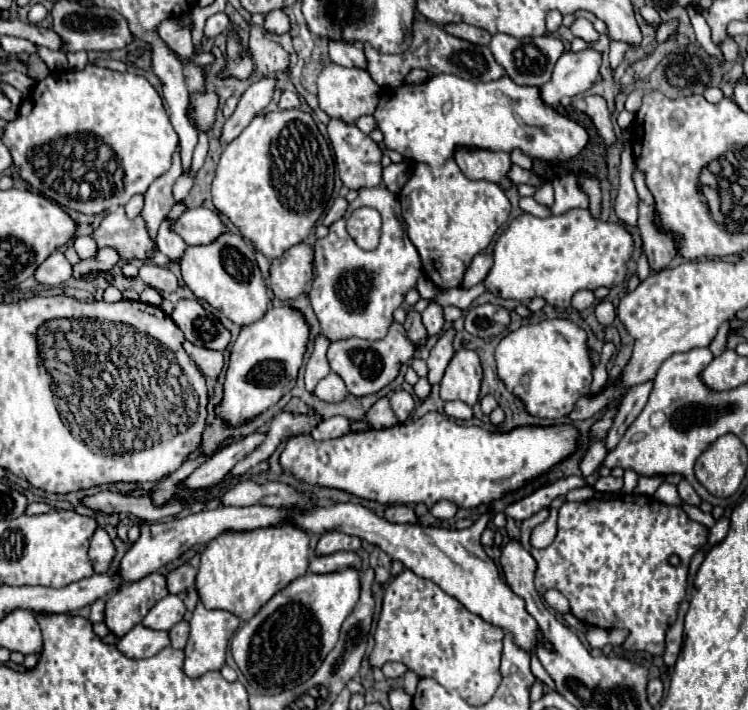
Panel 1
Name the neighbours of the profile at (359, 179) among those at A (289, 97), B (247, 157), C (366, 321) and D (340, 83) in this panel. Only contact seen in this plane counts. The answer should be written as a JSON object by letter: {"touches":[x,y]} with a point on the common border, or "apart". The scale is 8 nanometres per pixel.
{"A":"apart","B":{"touches":[331,151]},"C":{"touches":[370,187]},"D":{"touches":[343,121]}}

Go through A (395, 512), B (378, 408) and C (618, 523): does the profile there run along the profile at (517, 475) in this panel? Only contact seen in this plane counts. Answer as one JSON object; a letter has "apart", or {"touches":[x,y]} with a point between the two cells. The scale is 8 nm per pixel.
{"A":{"touches":[398,504]},"B":{"touches":[383,428]},"C":"apart"}

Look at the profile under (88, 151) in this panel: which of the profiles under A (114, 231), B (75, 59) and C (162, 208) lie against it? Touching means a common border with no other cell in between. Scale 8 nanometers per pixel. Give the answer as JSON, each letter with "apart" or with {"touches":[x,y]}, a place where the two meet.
{"A":{"touches":[114,210]},"B":{"touches":[79,69]},"C":{"touches":[161,174]}}

